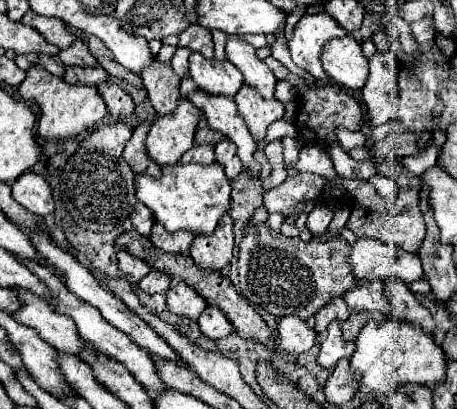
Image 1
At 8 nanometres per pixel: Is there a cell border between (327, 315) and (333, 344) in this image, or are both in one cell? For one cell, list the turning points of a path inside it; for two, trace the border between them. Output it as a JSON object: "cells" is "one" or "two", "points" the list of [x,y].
{"cells":"two","points":[[320,337],[325,336],[328,327],[334,321],[339,321],[341,324]]}

